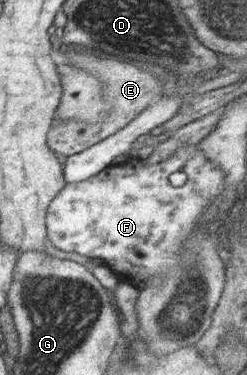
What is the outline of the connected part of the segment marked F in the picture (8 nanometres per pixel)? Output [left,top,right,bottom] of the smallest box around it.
[46,144,225,289]

